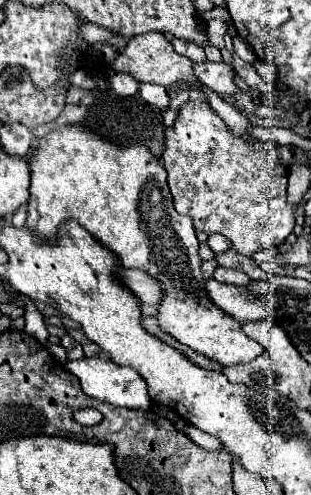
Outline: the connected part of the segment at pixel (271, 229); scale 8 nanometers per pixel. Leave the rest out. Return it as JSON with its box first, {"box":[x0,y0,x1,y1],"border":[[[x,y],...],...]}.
{"box":[162,102,294,256],"border":[[[186,102],[176,122],[166,128],[166,150],[162,154],[168,172],[168,186],[178,214],[190,216],[198,232],[224,234],[238,254],[250,256],[270,246],[280,246],[294,228],[294,208],[286,204],[286,166],[278,160],[274,144],[246,144],[242,138],[230,134],[224,122],[214,114],[206,102]]]}

